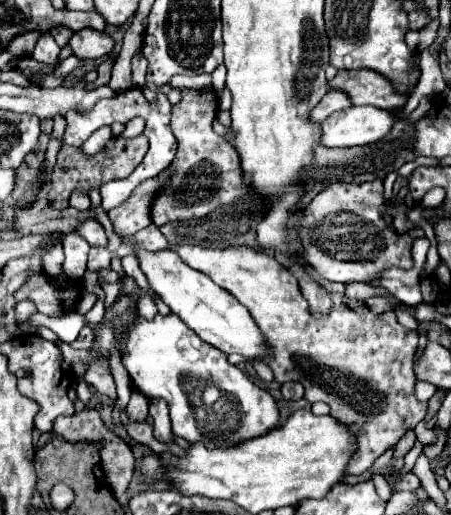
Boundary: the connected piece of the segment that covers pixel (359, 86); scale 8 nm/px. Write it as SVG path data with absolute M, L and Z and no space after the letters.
M358 69L358 71L338 71L332 81L328 81L328 89L346 91L352 105L372 105L378 109L396 109L404 107L406 95L394 93L392 83L380 73Z

